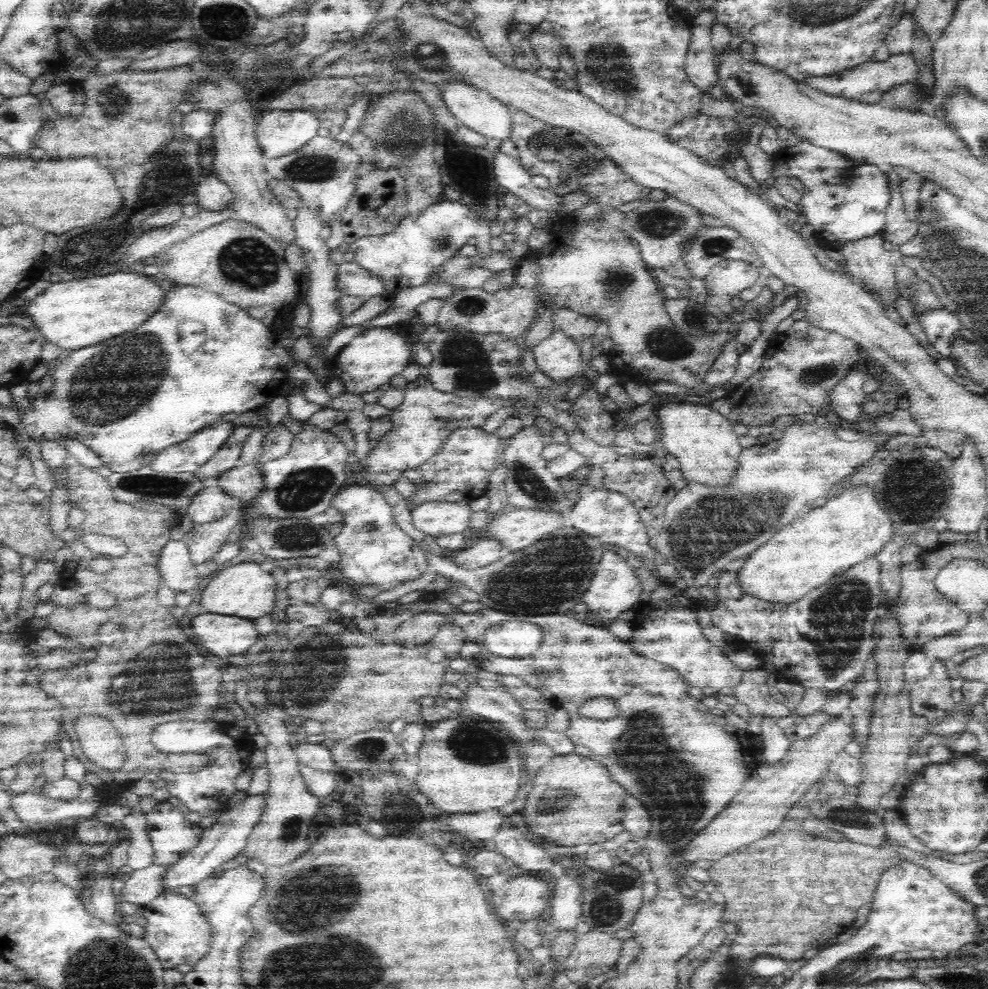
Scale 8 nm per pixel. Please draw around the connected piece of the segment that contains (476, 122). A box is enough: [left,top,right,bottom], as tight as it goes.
[441,81,511,143]

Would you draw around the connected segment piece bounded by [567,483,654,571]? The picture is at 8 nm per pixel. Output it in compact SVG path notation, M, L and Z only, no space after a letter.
M583 484L574 490L577 500L567 513L572 520L571 526L588 536L599 539L602 544L612 544L643 558L643 566L652 571L654 566L653 548L648 544L648 533L641 523L639 512L634 503L625 495L614 490L608 490L603 484L593 487Z

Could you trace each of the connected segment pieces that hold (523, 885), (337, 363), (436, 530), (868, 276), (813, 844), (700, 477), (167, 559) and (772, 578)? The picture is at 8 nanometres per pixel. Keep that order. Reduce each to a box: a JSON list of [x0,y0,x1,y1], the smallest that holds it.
[[491,874,550,926],[329,328,415,395],[411,502,473,534],[842,234,901,309],[709,806,901,970],[655,402,740,488],[158,539,201,593],[740,484,895,602]]

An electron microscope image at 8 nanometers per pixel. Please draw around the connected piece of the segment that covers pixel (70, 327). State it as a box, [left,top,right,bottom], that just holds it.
[26,272,165,351]

